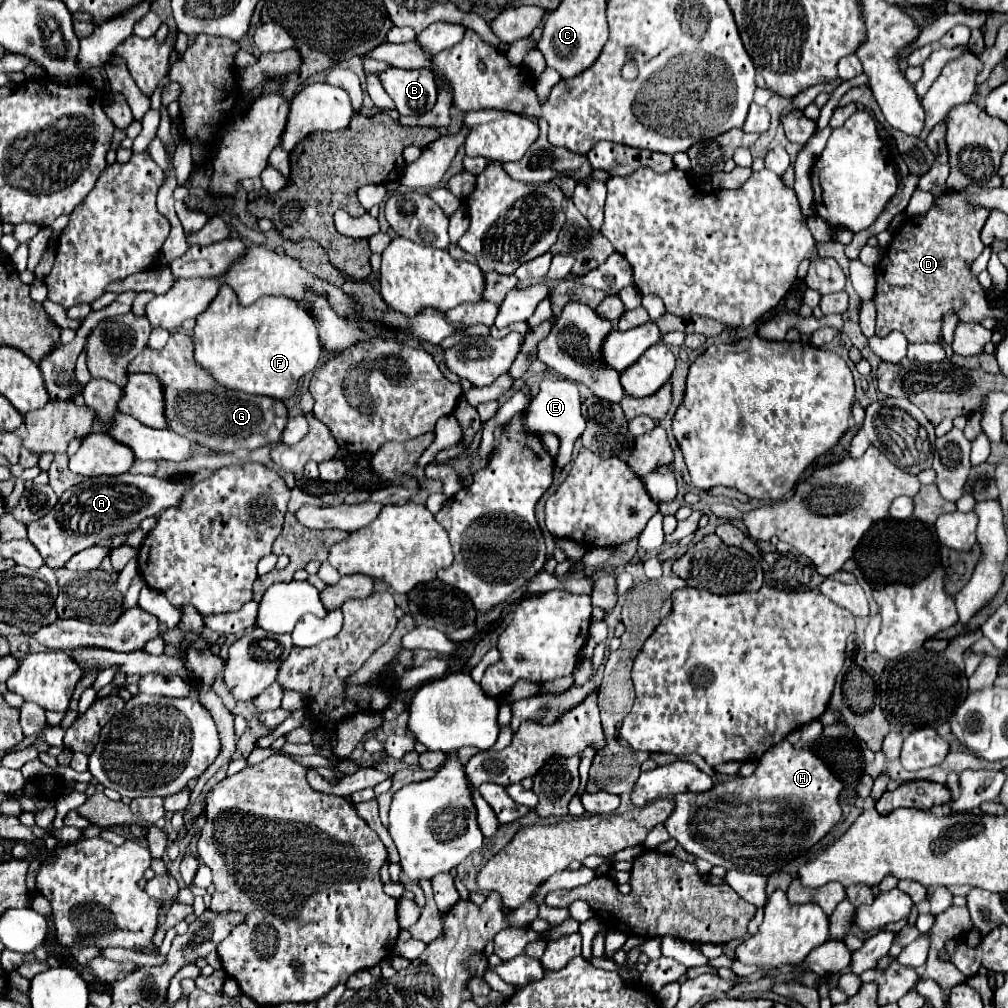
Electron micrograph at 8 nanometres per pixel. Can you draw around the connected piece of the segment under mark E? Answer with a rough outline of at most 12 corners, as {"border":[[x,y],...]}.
{"border":[[543,380],[525,412],[537,434],[559,438],[563,468],[585,432],[577,384]]}

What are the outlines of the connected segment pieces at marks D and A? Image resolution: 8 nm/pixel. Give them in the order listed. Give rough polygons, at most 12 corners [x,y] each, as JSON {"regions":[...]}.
{"regions":[[[947,192],[877,266],[879,336],[937,342],[989,306],[971,262],[989,208]],[[153,476],[89,478],[27,538],[53,570],[139,528],[191,488]]]}

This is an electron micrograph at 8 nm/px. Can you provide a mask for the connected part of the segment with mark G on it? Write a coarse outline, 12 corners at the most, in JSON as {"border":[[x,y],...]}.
{"border":[[171,334],[127,372],[155,374],[169,428],[227,454],[277,442],[281,400],[215,384]]}

